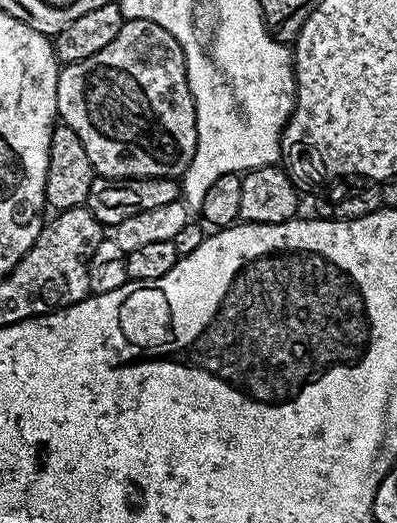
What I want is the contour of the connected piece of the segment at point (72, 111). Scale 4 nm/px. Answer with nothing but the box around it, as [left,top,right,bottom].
[58,18,198,179]

